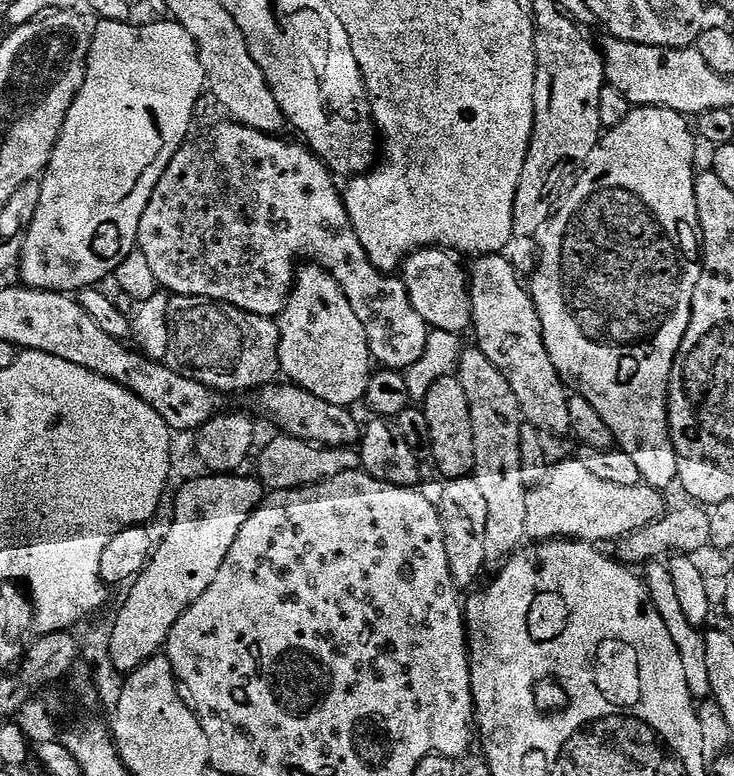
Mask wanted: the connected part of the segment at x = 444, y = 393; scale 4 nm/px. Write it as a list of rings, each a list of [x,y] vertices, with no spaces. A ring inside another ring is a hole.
[[[455,375],[443,376],[434,381],[422,400],[424,420],[428,423],[428,436],[432,439],[432,456],[436,459],[436,468],[445,477],[445,481],[461,480],[476,468],[476,451],[474,450],[474,426],[470,418],[470,406],[466,402],[466,390],[462,390]]]

